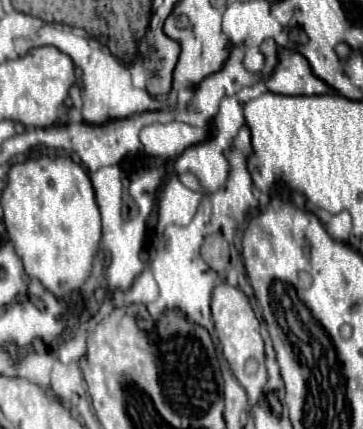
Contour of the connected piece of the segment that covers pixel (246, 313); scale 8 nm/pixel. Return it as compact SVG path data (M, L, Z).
M226 282L218 284L214 288L214 298L212 298L212 316L230 370L234 378L240 382L240 386L246 390L250 404L256 404L266 384L266 366L264 366L264 342L260 336L260 322L248 302L248 296L240 288L234 288Z

